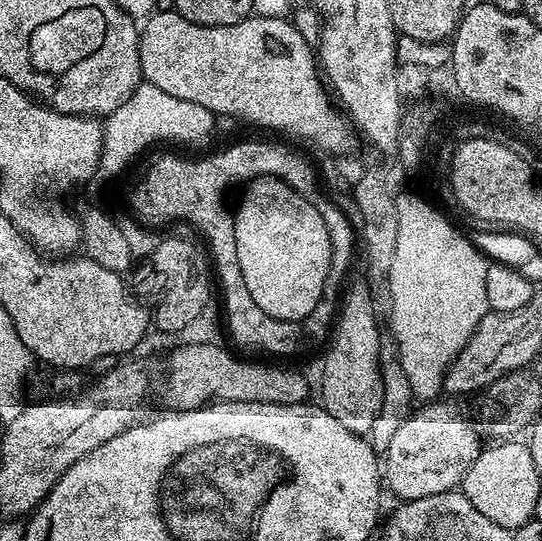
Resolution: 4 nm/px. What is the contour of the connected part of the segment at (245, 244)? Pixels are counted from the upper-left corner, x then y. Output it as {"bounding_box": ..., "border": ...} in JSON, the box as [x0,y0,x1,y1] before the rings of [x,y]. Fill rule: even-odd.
{"bounding_box":[235,175,330,322],"border":[[[263,175],[246,186],[247,194],[243,197],[235,215],[235,242],[237,243],[237,259],[241,263],[241,275],[256,300],[257,307],[277,319],[302,322],[303,317],[310,318],[314,314],[318,300],[322,297],[326,276],[330,269],[330,239],[325,227],[325,219],[296,191],[292,185],[279,181],[273,175]]]}

